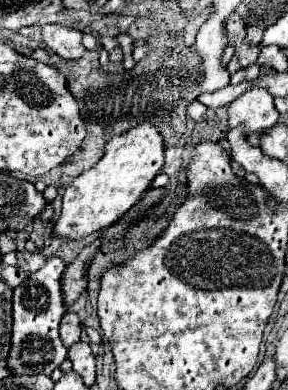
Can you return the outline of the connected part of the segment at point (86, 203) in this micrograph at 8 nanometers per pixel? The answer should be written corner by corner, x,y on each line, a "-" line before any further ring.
142,122
136,128
114,136
106,144
102,160
92,170
86,170
78,178
74,178
72,184
64,190
62,214
54,224
52,234
68,240
78,240
118,222
134,204
142,200
144,192
160,174
162,166
164,144
156,126

